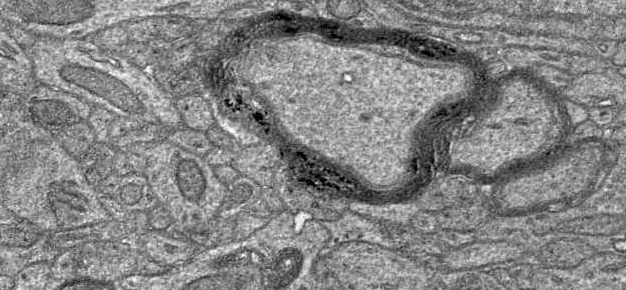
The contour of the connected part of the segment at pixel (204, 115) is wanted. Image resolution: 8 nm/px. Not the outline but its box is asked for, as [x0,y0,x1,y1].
[174,93,215,133]

